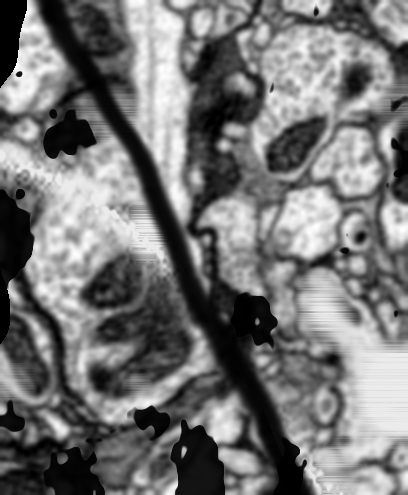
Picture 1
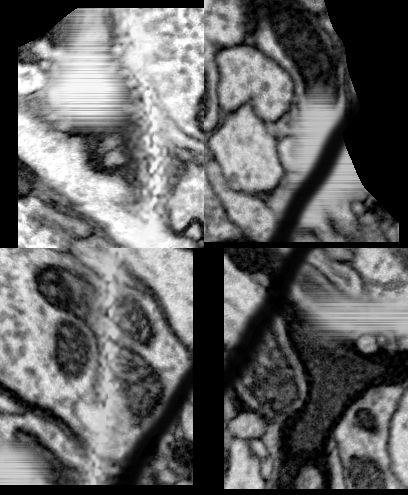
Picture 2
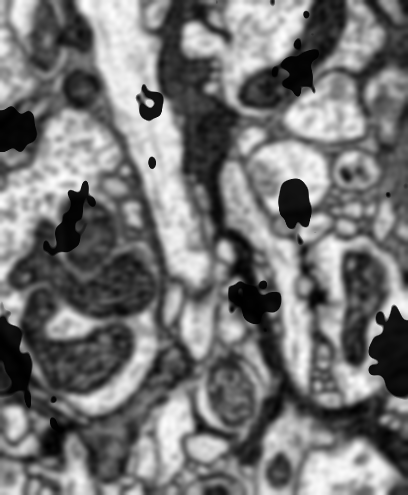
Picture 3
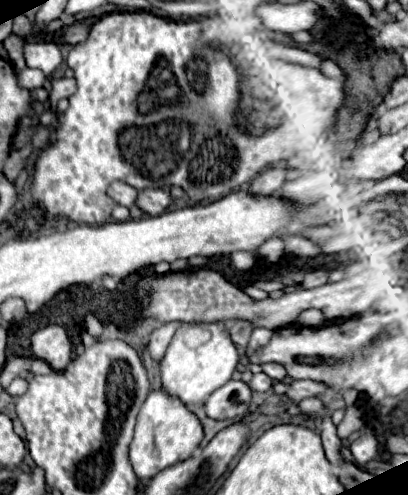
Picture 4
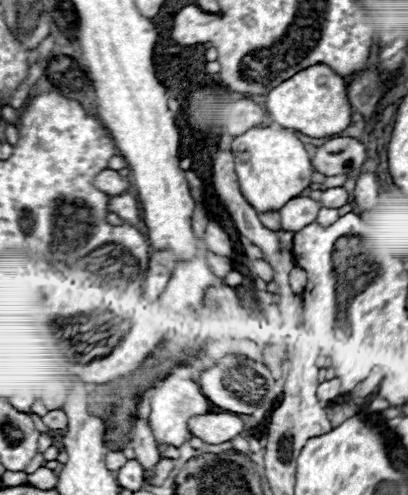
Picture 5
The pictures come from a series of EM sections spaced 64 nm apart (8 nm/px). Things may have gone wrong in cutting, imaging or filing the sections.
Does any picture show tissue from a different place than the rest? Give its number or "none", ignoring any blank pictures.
none

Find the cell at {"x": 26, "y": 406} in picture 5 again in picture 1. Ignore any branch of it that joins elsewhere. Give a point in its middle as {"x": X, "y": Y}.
{"x": 63, "y": 428}

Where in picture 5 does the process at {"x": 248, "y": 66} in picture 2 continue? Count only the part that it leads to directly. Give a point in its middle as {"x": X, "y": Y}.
{"x": 315, "y": 103}

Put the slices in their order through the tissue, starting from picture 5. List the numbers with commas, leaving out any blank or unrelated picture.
5, 3, 4, 1, 2

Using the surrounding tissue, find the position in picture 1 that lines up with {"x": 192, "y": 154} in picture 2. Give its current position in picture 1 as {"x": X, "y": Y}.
{"x": 246, "y": 173}

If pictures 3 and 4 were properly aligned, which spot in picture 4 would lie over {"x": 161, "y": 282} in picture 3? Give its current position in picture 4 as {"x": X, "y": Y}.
{"x": 231, "y": 189}

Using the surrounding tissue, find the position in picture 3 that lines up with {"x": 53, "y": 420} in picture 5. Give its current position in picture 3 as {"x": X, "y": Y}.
{"x": 46, "y": 455}

